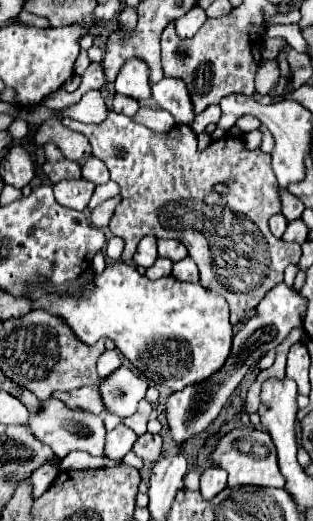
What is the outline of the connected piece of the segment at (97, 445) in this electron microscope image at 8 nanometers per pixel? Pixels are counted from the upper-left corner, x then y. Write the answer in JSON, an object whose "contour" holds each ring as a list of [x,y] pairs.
{"contour":[[[51,397],[41,405],[41,411],[29,415],[25,425],[35,435],[35,439],[49,445],[59,459],[63,459],[71,451],[85,451],[89,455],[103,455],[103,443],[105,443],[103,419],[85,411],[85,409],[71,409],[63,401],[57,401]]]}

